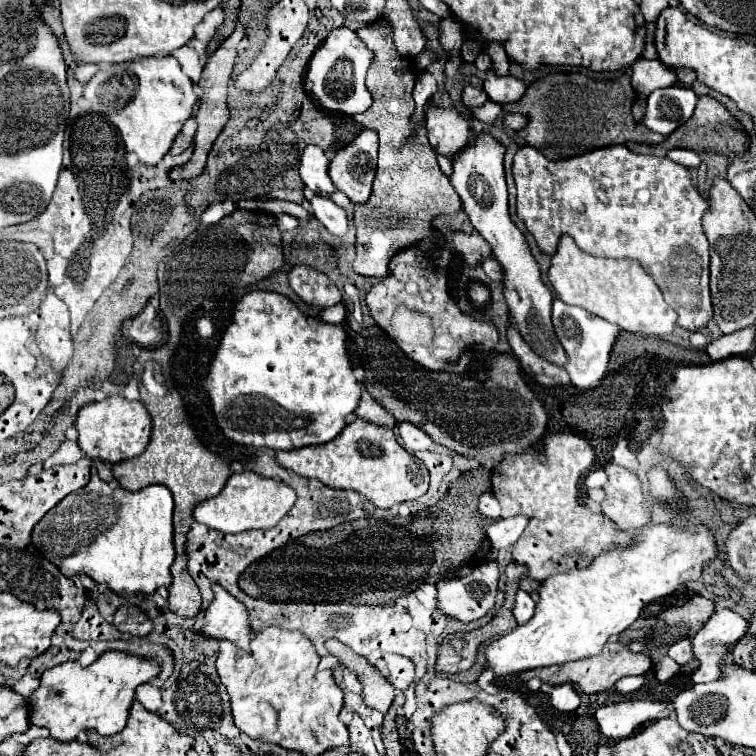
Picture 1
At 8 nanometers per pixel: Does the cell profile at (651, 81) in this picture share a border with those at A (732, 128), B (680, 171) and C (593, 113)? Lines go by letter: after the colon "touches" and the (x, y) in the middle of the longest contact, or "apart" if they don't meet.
A: apart
B: apart
C: touches (633, 88)

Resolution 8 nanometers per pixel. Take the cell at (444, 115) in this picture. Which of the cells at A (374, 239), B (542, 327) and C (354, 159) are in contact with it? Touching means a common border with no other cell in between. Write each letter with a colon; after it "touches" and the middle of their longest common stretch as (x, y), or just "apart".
A: touches (428, 138)
B: touches (463, 149)
C: apart

